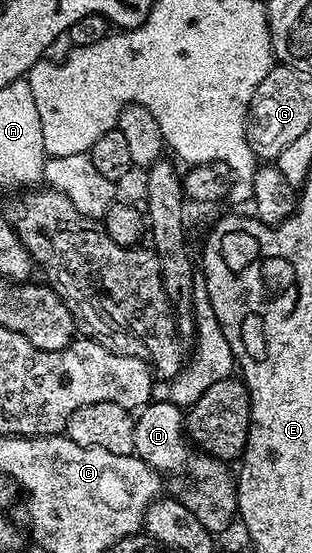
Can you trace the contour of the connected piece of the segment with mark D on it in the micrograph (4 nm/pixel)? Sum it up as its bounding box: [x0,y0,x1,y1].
[133,401,238,535]

